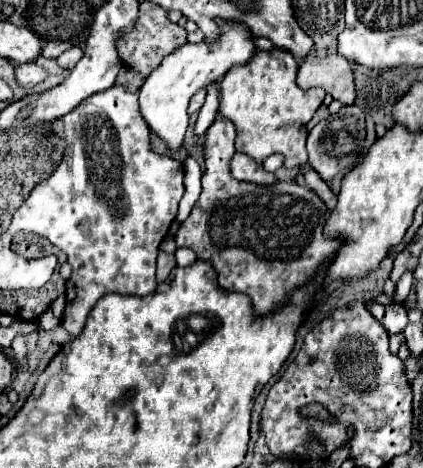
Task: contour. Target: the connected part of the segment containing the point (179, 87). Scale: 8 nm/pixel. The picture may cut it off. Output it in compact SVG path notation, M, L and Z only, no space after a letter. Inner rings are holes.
M226 20L220 26L220 36L216 42L206 44L204 40L198 44L186 42L184 46L176 48L172 54L168 54L160 66L146 78L144 86L138 90L140 94L140 112L148 126L168 144L170 150L178 150L184 142L184 134L188 128L188 102L190 96L206 88L212 82L218 82L224 78L224 74L234 66L234 64L246 64L252 54L256 52L254 36L250 30L236 20Z

